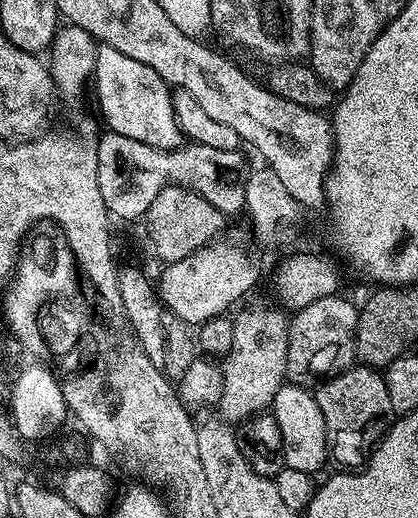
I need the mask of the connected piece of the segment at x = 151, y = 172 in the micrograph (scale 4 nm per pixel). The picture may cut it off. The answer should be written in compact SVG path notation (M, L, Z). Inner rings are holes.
M104 130L102 134L95 143L98 153L97 181L102 200L114 218L140 220L146 216L160 190L170 185L195 191L224 216L244 212L247 204L245 185L249 174L244 152L216 149L200 143L187 143L171 151L157 150L155 146L144 145L116 131Z

